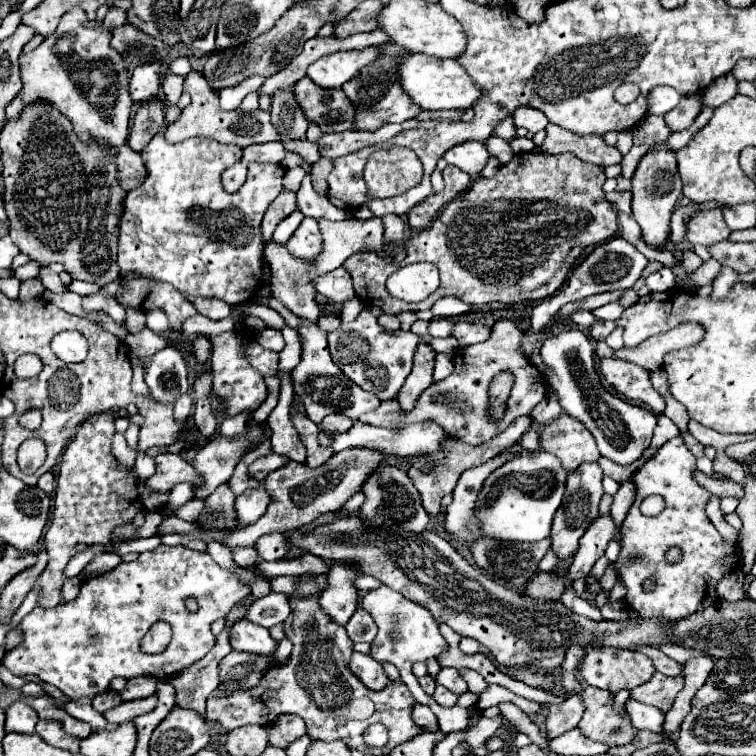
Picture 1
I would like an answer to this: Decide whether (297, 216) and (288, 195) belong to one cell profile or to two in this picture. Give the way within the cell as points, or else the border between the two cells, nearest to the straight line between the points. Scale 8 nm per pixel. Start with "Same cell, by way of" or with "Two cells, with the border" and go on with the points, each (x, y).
Two cells, with the border (272, 239), (276, 226), (298, 208)

